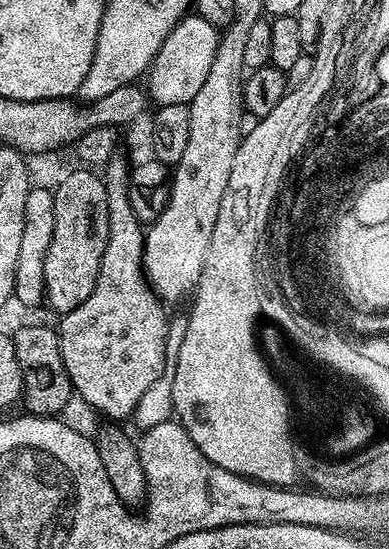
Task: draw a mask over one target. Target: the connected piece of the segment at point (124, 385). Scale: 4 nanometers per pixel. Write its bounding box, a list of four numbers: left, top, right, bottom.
[56,157,170,421]

